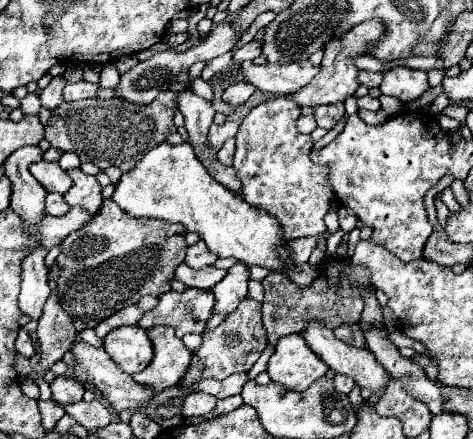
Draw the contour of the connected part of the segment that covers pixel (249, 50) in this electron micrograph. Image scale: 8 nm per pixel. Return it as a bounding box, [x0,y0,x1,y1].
[234,41,262,63]

